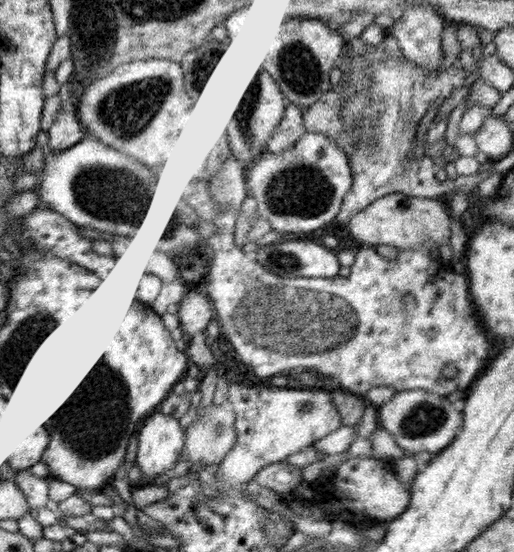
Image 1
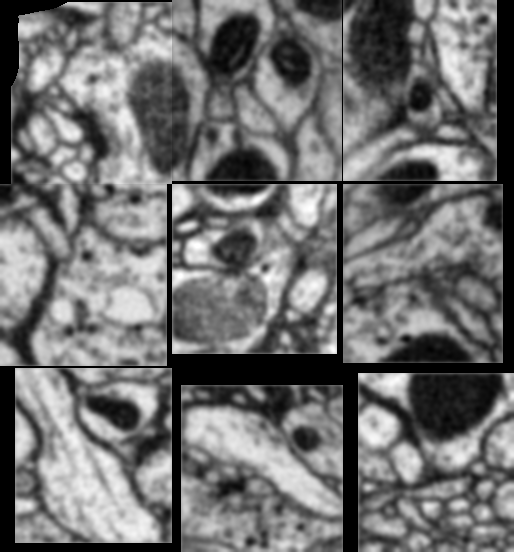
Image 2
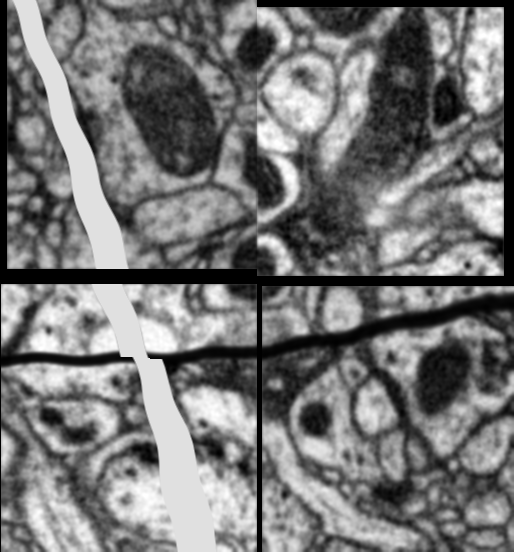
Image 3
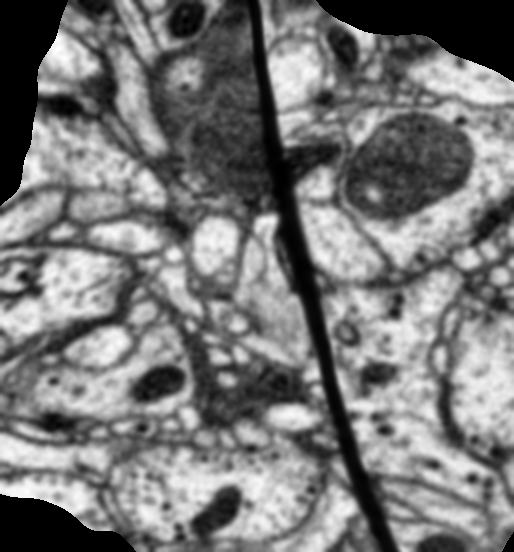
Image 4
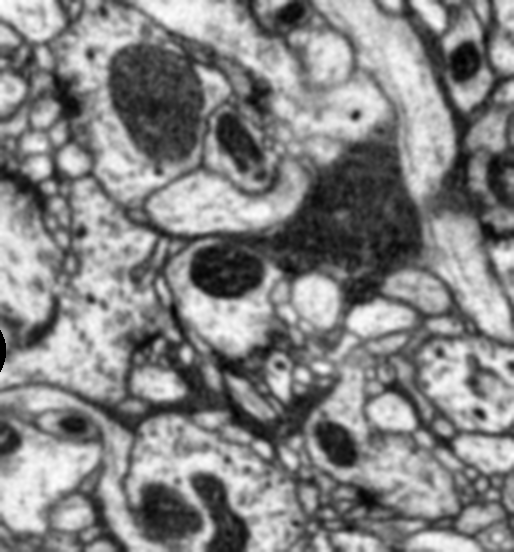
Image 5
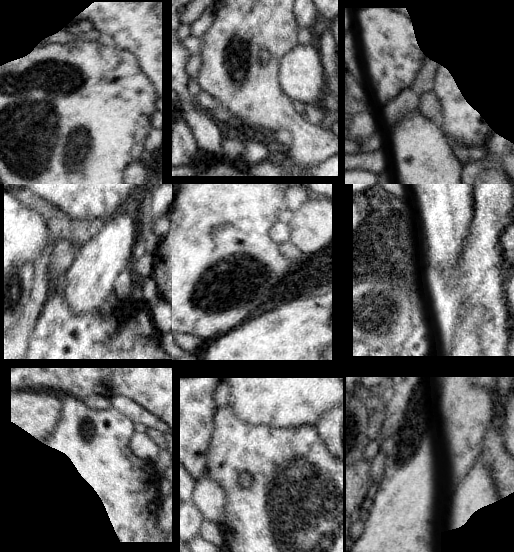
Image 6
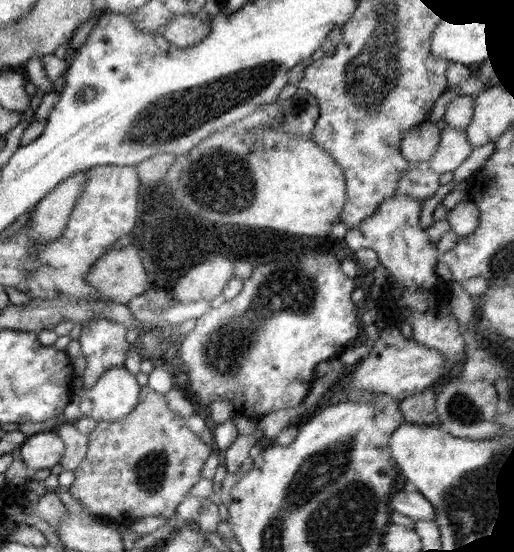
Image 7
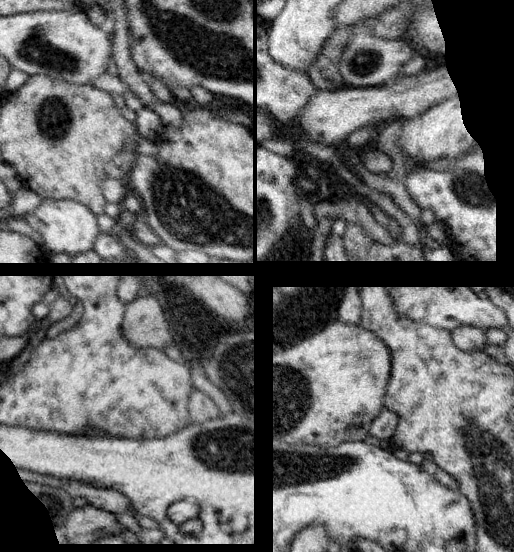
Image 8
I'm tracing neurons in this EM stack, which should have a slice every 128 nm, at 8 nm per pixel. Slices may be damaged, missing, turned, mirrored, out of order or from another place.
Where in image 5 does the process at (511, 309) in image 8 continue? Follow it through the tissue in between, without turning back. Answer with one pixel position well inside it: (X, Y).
(7, 92)

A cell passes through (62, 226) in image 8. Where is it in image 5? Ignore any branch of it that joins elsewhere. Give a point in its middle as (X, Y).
(391, 412)

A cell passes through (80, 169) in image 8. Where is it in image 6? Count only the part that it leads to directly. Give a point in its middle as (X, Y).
(255, 10)

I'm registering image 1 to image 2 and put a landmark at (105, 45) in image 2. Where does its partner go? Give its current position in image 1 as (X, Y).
(432, 44)

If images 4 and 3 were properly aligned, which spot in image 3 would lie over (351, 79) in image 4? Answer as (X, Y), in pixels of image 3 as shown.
(256, 50)

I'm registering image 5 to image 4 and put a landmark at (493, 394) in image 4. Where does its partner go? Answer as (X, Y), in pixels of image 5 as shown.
(11, 279)

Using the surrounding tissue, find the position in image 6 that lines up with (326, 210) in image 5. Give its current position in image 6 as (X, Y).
(396, 274)

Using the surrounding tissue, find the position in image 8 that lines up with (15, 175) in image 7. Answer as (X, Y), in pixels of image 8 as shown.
(75, 469)

